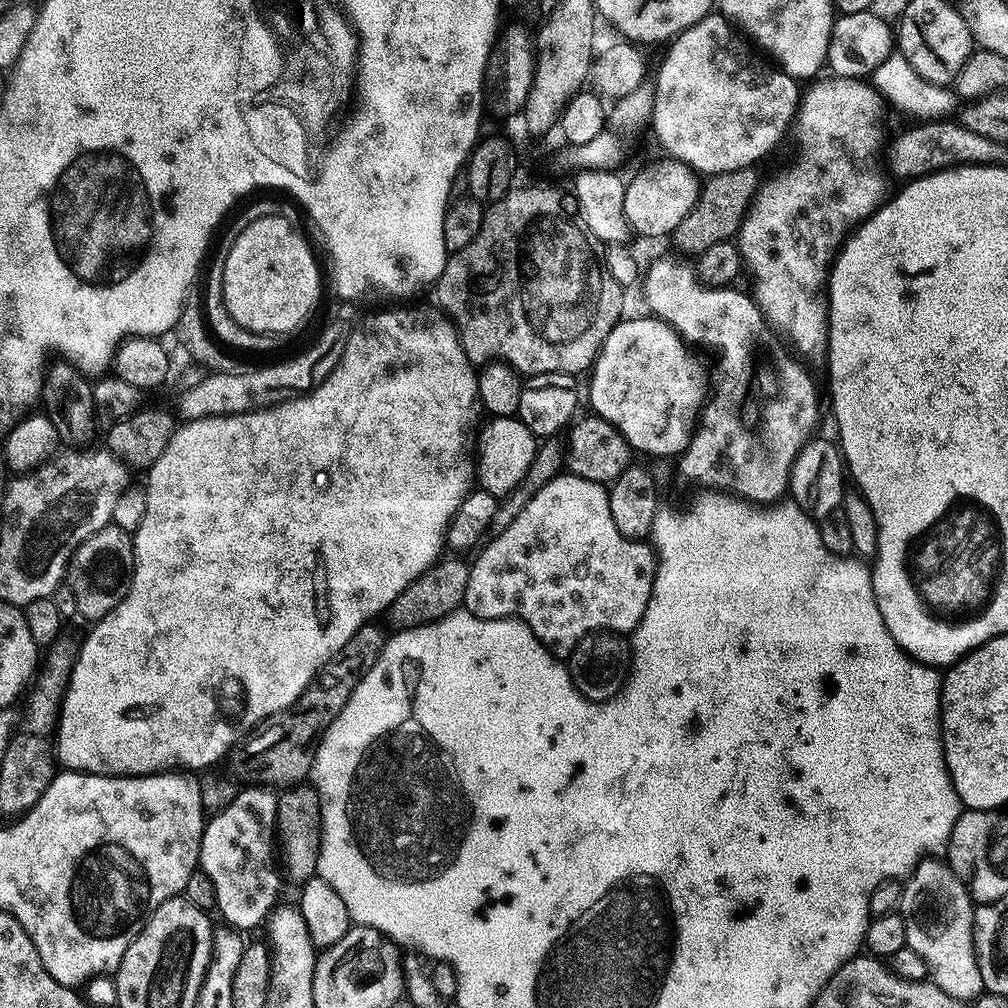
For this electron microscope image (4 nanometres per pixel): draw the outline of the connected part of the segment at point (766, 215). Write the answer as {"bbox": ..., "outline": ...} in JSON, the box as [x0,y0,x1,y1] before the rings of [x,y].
{"bbox":[738,75,888,357],"outline":[[[829,75],[829,80],[817,79],[812,89],[805,91],[800,97],[800,106],[796,110],[796,118],[790,128],[790,136],[796,139],[796,157],[792,160],[789,168],[784,168],[781,172],[776,172],[768,181],[761,183],[757,187],[755,196],[752,197],[752,205],[748,207],[748,212],[744,216],[744,221],[740,223],[738,233],[738,247],[740,258],[746,272],[752,275],[751,295],[760,308],[764,319],[772,325],[773,329],[801,357],[820,356],[823,357],[828,350],[828,297],[826,295],[826,285],[834,261],[840,252],[842,245],[848,240],[850,233],[859,228],[869,216],[873,216],[885,203],[888,192],[888,180],[884,177],[884,172],[880,169],[880,147],[884,144],[884,108],[886,109],[886,100],[871,83],[865,82],[860,78],[851,76]]]}

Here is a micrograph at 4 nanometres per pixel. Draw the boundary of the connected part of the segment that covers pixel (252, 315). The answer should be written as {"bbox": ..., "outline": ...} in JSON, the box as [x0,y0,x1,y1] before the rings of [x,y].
{"bbox":[223,214,320,334],"outline":[[[273,214],[266,218],[258,218],[258,222],[250,222],[250,226],[246,226],[246,230],[242,230],[242,234],[238,234],[238,238],[234,242],[234,246],[230,246],[230,250],[223,253],[224,258],[224,300],[230,314],[238,325],[245,327],[246,330],[254,332],[274,332],[283,334],[283,332],[292,332],[312,311],[316,308],[316,303],[320,300],[320,268],[316,265],[316,260],[312,257],[312,252],[308,249],[308,244],[304,241],[304,236],[287,220],[284,216]]]}

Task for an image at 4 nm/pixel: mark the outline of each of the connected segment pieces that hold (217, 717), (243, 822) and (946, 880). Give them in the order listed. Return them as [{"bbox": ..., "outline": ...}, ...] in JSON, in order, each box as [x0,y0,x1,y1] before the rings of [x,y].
[{"bbox":[54,306,480,776],"outline":[[[392,306],[392,309],[390,309],[390,310],[389,310],[389,312],[376,312],[376,313],[374,313],[374,314],[373,314],[373,316],[368,316],[368,317],[366,317],[366,318],[365,318],[365,316],[364,316],[364,317],[363,317],[363,319],[361,319],[361,320],[360,320],[360,321],[359,321],[359,323],[357,323],[357,324],[356,324],[356,325],[355,325],[355,328],[354,328],[354,329],[353,329],[353,330],[352,330],[352,333],[350,333],[350,334],[349,334],[349,340],[348,340],[348,341],[347,341],[347,342],[346,342],[346,344],[345,344],[345,349],[344,349],[344,350],[342,350],[342,354],[341,354],[341,357],[340,357],[340,358],[338,358],[338,362],[337,362],[337,365],[336,365],[336,366],[334,366],[334,368],[333,368],[333,369],[332,369],[332,370],[330,370],[330,374],[329,374],[329,376],[328,376],[328,377],[327,377],[327,378],[326,378],[326,379],[325,379],[325,380],[324,380],[324,381],[323,381],[323,382],[322,382],[322,383],[321,383],[321,384],[320,384],[320,385],[318,385],[318,386],[316,386],[316,387],[315,387],[315,388],[314,388],[314,389],[312,389],[312,390],[311,390],[311,391],[307,391],[307,392],[305,392],[305,393],[303,393],[303,394],[296,394],[296,395],[293,395],[293,396],[292,396],[292,397],[291,397],[291,398],[289,398],[289,399],[287,399],[287,400],[281,400],[281,401],[280,401],[280,402],[279,402],[279,403],[277,403],[277,404],[274,404],[274,405],[272,405],[272,406],[271,406],[271,407],[262,407],[262,408],[257,408],[257,409],[255,409],[255,410],[253,410],[253,411],[249,411],[249,412],[242,412],[242,413],[234,413],[234,414],[232,414],[232,415],[225,415],[225,416],[212,416],[212,417],[210,417],[210,418],[202,418],[202,419],[201,419],[201,420],[189,420],[189,421],[187,421],[187,422],[184,422],[184,423],[181,423],[181,424],[180,424],[180,425],[179,425],[179,427],[177,427],[177,429],[176,429],[176,432],[175,432],[175,433],[174,433],[174,435],[172,435],[172,437],[171,437],[171,438],[170,438],[170,442],[169,442],[169,443],[168,443],[168,445],[167,445],[167,446],[166,446],[166,450],[165,450],[165,451],[164,451],[164,453],[163,453],[163,454],[162,454],[162,458],[158,458],[158,462],[154,462],[154,463],[153,463],[153,464],[152,464],[152,466],[151,466],[151,468],[149,468],[149,469],[147,469],[147,472],[146,472],[146,476],[148,476],[148,484],[147,484],[147,483],[146,483],[146,518],[142,518],[142,526],[138,526],[138,530],[137,530],[137,531],[136,531],[136,532],[135,532],[135,534],[134,534],[134,543],[135,543],[135,546],[136,546],[136,569],[135,569],[135,570],[134,570],[134,574],[133,574],[133,575],[132,575],[132,585],[131,585],[131,586],[130,586],[130,590],[129,590],[129,591],[128,591],[128,593],[127,593],[127,594],[126,594],[126,598],[125,598],[125,599],[124,599],[124,601],[122,601],[122,602],[121,602],[121,603],[120,603],[120,605],[118,605],[118,607],[117,607],[117,608],[115,608],[115,609],[114,609],[114,610],[110,610],[110,614],[106,614],[106,615],[105,615],[105,616],[103,616],[103,618],[101,618],[101,619],[100,619],[100,620],[98,620],[98,621],[95,621],[95,623],[93,623],[93,624],[92,624],[92,625],[91,625],[91,627],[89,627],[89,628],[92,628],[92,629],[90,629],[90,630],[89,630],[89,632],[88,632],[88,637],[86,637],[86,638],[85,638],[85,640],[84,640],[84,644],[83,644],[83,640],[82,640],[82,645],[81,645],[81,646],[80,646],[80,647],[79,647],[79,650],[78,650],[78,653],[77,653],[77,656],[76,656],[76,665],[75,665],[75,667],[73,667],[73,668],[72,668],[72,678],[71,678],[71,680],[70,680],[70,682],[69,682],[69,683],[68,683],[68,689],[67,689],[67,691],[65,691],[65,692],[64,692],[64,701],[63,701],[63,703],[62,703],[62,704],[61,704],[61,711],[60,711],[60,719],[59,719],[59,721],[58,721],[58,725],[57,725],[57,731],[56,731],[56,735],[55,735],[55,738],[54,738],[54,755],[55,755],[55,757],[56,757],[56,759],[57,759],[57,761],[59,761],[59,763],[60,763],[60,764],[61,764],[61,765],[63,765],[63,767],[64,767],[64,768],[65,768],[65,769],[68,769],[68,770],[71,770],[71,771],[74,771],[74,772],[89,772],[89,773],[90,773],[90,774],[94,774],[94,775],[95,775],[95,776],[150,776],[150,775],[153,775],[153,774],[155,774],[155,773],[158,773],[158,772],[166,772],[166,771],[169,771],[169,770],[176,770],[176,769],[179,769],[179,768],[181,768],[181,769],[184,769],[184,770],[196,770],[196,769],[192,769],[192,768],[204,768],[204,769],[200,769],[200,770],[208,770],[208,769],[211,769],[211,768],[208,768],[208,767],[210,767],[210,766],[211,766],[211,764],[216,764],[216,763],[218,763],[218,762],[219,762],[219,760],[220,760],[220,759],[222,759],[222,758],[223,758],[223,756],[224,756],[224,759],[225,759],[225,757],[227,757],[227,756],[228,756],[228,755],[229,755],[229,753],[231,753],[231,751],[232,751],[232,749],[233,749],[233,748],[235,748],[235,747],[236,747],[236,745],[237,745],[237,744],[239,744],[239,743],[240,743],[240,741],[241,741],[241,740],[243,740],[243,739],[245,739],[245,737],[247,737],[247,736],[248,736],[248,735],[249,735],[249,733],[251,733],[251,732],[252,732],[252,731],[253,731],[253,729],[255,729],[255,728],[256,728],[256,727],[257,727],[257,726],[258,726],[258,725],[260,725],[260,723],[262,723],[262,722],[263,722],[263,721],[264,721],[264,720],[265,720],[265,719],[266,719],[266,718],[270,718],[270,717],[271,717],[271,716],[273,716],[273,715],[274,715],[274,714],[278,714],[278,713],[279,713],[279,712],[281,712],[281,711],[282,711],[282,710],[286,710],[286,709],[287,709],[287,708],[289,708],[289,706],[290,706],[290,705],[291,705],[291,704],[292,704],[292,703],[294,703],[294,702],[295,702],[295,701],[296,701],[296,700],[297,700],[297,699],[298,699],[298,697],[300,697],[300,695],[302,695],[302,693],[303,693],[303,692],[304,692],[304,691],[305,691],[305,690],[306,690],[306,686],[307,686],[307,685],[308,685],[308,683],[310,683],[310,681],[311,681],[311,680],[313,680],[313,679],[314,679],[314,677],[315,677],[315,676],[316,676],[316,673],[317,673],[317,672],[319,672],[319,670],[320,670],[320,668],[321,668],[321,667],[322,667],[322,666],[326,666],[326,662],[330,662],[330,658],[334,658],[334,654],[338,654],[338,650],[342,650],[342,646],[346,646],[346,642],[350,642],[350,638],[354,638],[354,634],[355,634],[355,633],[356,633],[356,632],[357,632],[357,630],[359,630],[359,628],[362,628],[362,627],[364,627],[364,625],[365,625],[365,624],[367,624],[367,623],[369,623],[369,622],[372,622],[372,621],[375,621],[375,620],[376,620],[376,619],[377,619],[377,618],[376,618],[376,617],[375,617],[375,616],[376,616],[376,615],[378,615],[378,614],[379,614],[379,612],[380,612],[380,615],[381,615],[381,614],[384,614],[384,613],[387,613],[387,610],[388,610],[388,608],[389,608],[389,607],[390,607],[390,605],[391,605],[391,604],[392,604],[392,603],[393,603],[393,602],[394,602],[394,598],[398,598],[398,594],[402,594],[402,590],[406,590],[406,586],[410,586],[410,582],[414,582],[414,581],[415,581],[415,580],[416,580],[416,579],[417,579],[417,578],[419,578],[419,576],[420,576],[420,575],[421,575],[421,574],[422,574],[422,573],[423,573],[423,572],[425,572],[425,571],[426,571],[426,570],[430,570],[430,569],[431,569],[431,568],[432,568],[432,566],[433,566],[433,564],[435,564],[435,563],[437,563],[437,561],[439,561],[439,560],[440,560],[440,559],[441,559],[441,556],[442,556],[442,553],[440,553],[440,551],[442,551],[442,550],[443,550],[443,551],[445,551],[445,548],[446,548],[446,537],[447,537],[447,534],[448,534],[448,525],[449,525],[449,524],[451,524],[451,522],[452,522],[452,519],[453,519],[453,518],[454,518],[454,516],[455,516],[455,514],[456,514],[456,511],[457,511],[457,510],[458,510],[458,508],[459,508],[459,507],[460,507],[460,506],[462,506],[462,504],[463,504],[463,502],[464,502],[464,499],[466,499],[466,497],[468,497],[468,494],[469,494],[469,492],[471,492],[471,491],[473,491],[473,488],[474,488],[474,481],[475,481],[475,480],[476,480],[476,479],[477,479],[477,476],[478,476],[478,468],[477,468],[477,465],[476,465],[476,464],[475,464],[475,463],[474,463],[474,456],[473,456],[473,453],[472,453],[472,456],[471,456],[471,454],[470,454],[470,453],[468,453],[468,435],[470,435],[470,434],[471,434],[471,432],[472,432],[472,419],[474,419],[474,418],[475,418],[475,416],[476,416],[476,408],[477,408],[477,412],[478,412],[478,401],[479,401],[479,399],[480,399],[480,390],[479,390],[479,388],[478,388],[478,380],[477,380],[477,377],[478,377],[478,372],[477,372],[477,369],[476,369],[476,368],[475,368],[475,367],[474,367],[474,365],[473,365],[473,363],[472,363],[472,361],[471,361],[471,360],[469,360],[469,359],[468,359],[468,355],[467,355],[467,354],[466,354],[466,350],[465,350],[465,349],[464,349],[464,347],[463,347],[463,346],[462,346],[462,342],[461,342],[461,341],[460,341],[460,333],[459,333],[459,332],[457,332],[457,331],[456,331],[456,326],[455,326],[455,324],[453,324],[453,323],[452,323],[452,321],[451,321],[451,319],[449,319],[449,317],[448,317],[448,316],[447,316],[447,315],[445,315],[445,313],[444,313],[444,312],[443,312],[443,311],[441,311],[441,309],[440,309],[440,308],[439,308],[439,307],[436,307],[436,306],[431,306],[431,307],[432,307],[432,308],[404,308],[404,307],[408,307],[408,306],[400,306],[400,307],[396,307],[396,306]]]},{"bbox":[199,786,281,929],"outline":[[[248,786],[237,791],[234,802],[222,812],[217,812],[204,825],[204,833],[200,839],[199,871],[207,874],[214,882],[217,913],[224,915],[227,925],[237,929],[256,928],[265,923],[268,913],[277,907],[276,895],[280,892],[281,873],[274,859],[274,841],[276,840],[276,802],[275,791],[264,786]]]},{"bbox":[898,858,984,1002],"outline":[[[925,858],[903,881],[898,911],[906,926],[906,947],[928,967],[927,979],[950,998],[971,1002],[984,995],[982,970],[978,970],[972,941],[974,901],[968,886],[940,858]]]}]

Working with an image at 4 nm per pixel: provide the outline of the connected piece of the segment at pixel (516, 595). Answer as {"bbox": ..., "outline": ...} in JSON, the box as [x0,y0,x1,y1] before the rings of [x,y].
{"bbox":[463,474,656,658],"outline":[[[571,474],[558,475],[550,482],[546,482],[546,486],[542,486],[542,490],[538,490],[538,494],[534,494],[534,498],[530,498],[530,502],[526,502],[526,506],[522,506],[518,518],[514,518],[514,522],[510,522],[510,526],[500,528],[497,533],[496,537],[493,535],[475,553],[475,556],[477,555],[476,561],[471,561],[468,569],[468,581],[466,582],[463,607],[470,614],[474,614],[479,620],[507,620],[515,618],[524,621],[526,626],[530,626],[533,634],[543,642],[545,648],[557,658],[566,658],[572,653],[574,646],[578,646],[578,642],[583,636],[587,636],[590,632],[599,632],[601,630],[607,630],[613,634],[631,634],[635,632],[640,624],[642,614],[646,614],[646,606],[650,602],[650,594],[654,586],[654,578],[656,577],[656,554],[651,543],[626,538],[618,530],[618,526],[614,526],[614,518],[610,514],[608,488],[605,485],[593,480],[587,480],[581,476],[573,476]]]}

